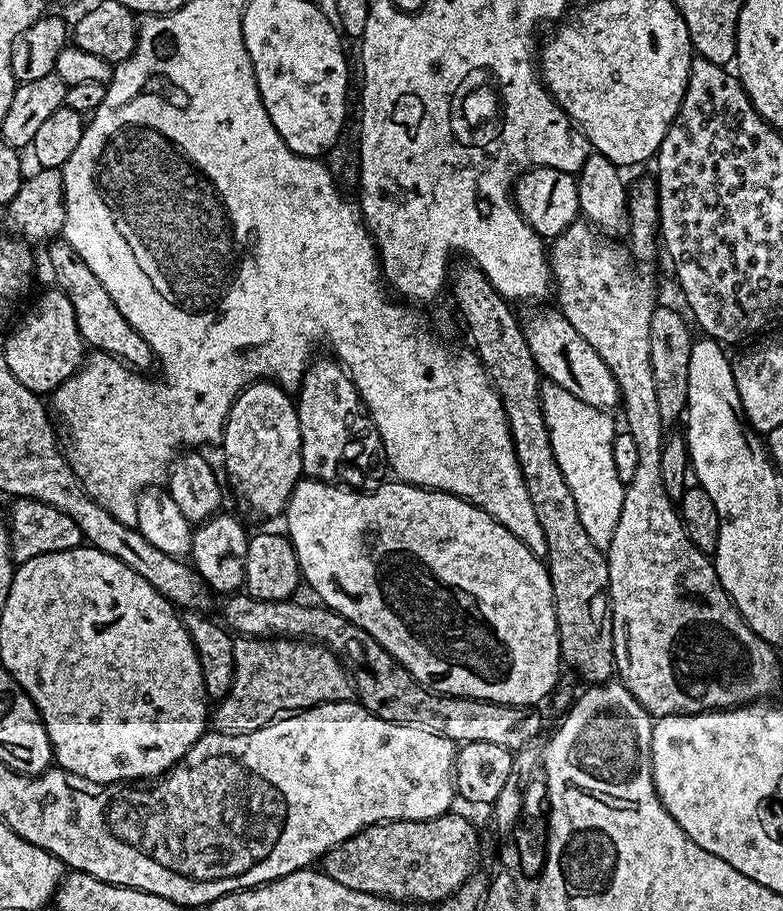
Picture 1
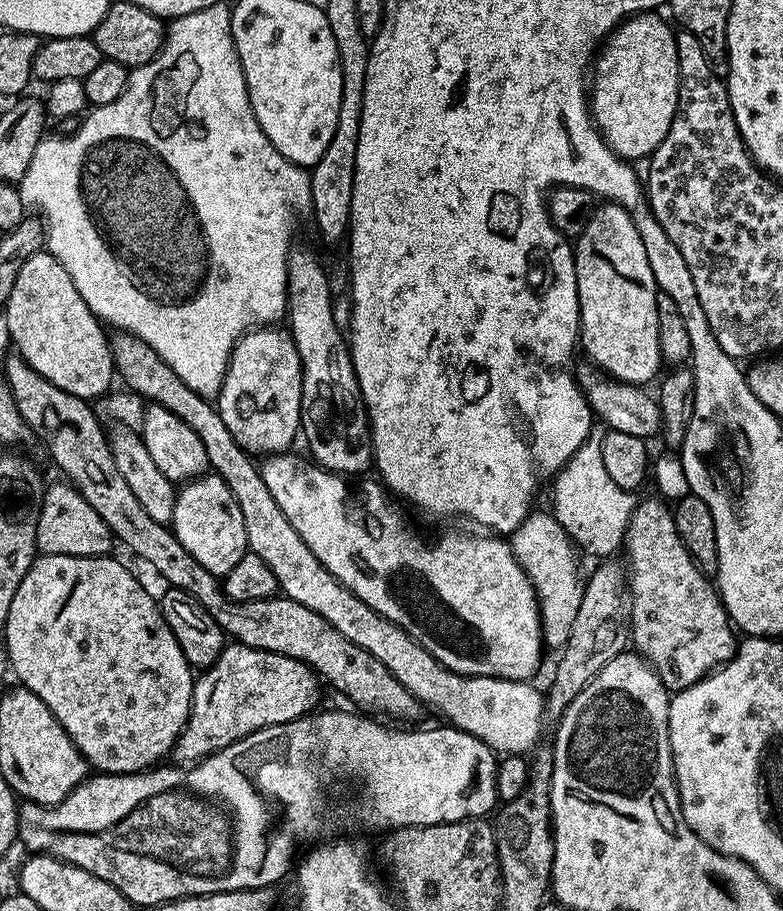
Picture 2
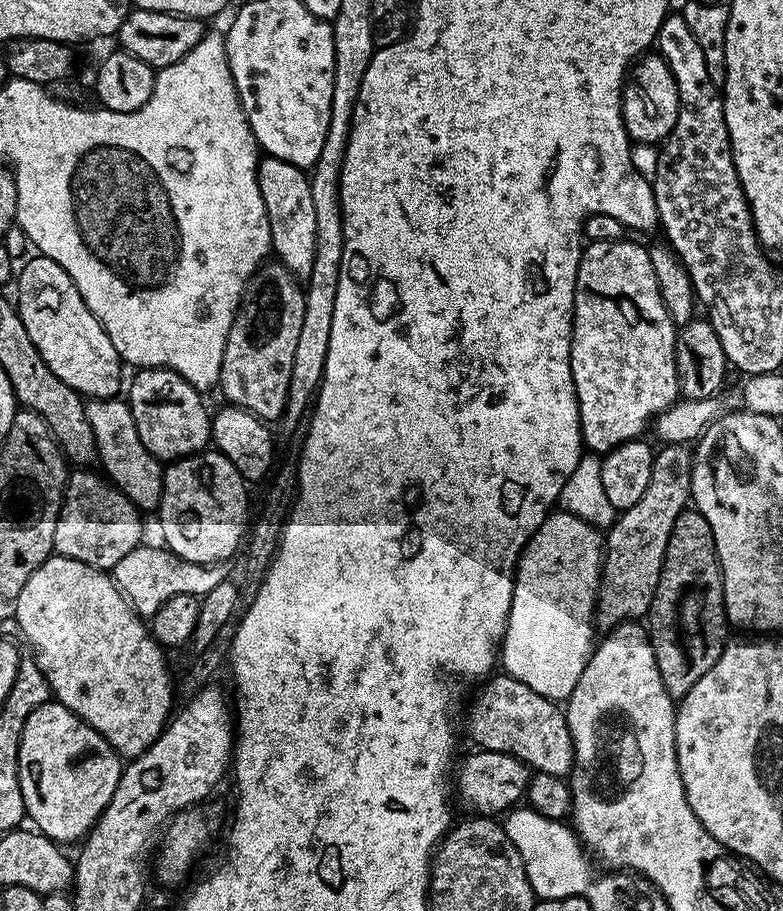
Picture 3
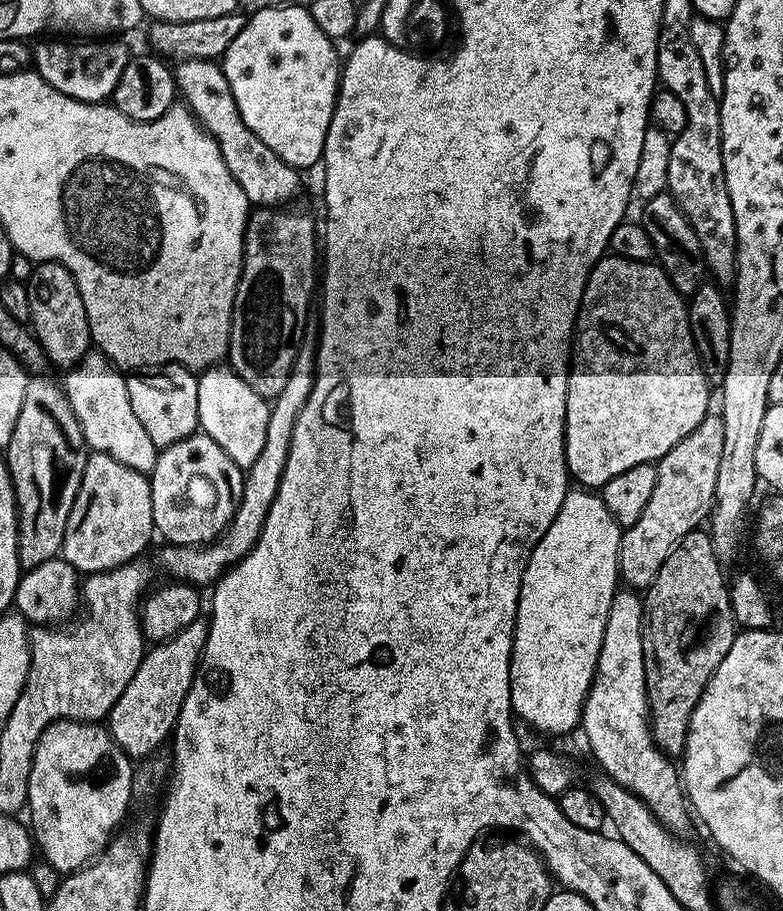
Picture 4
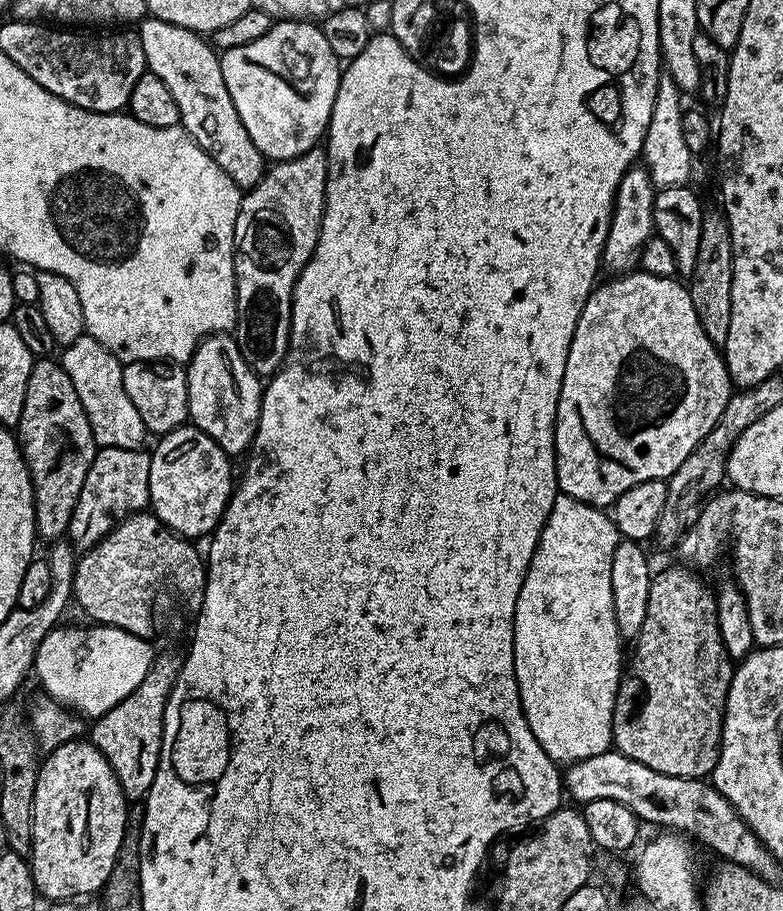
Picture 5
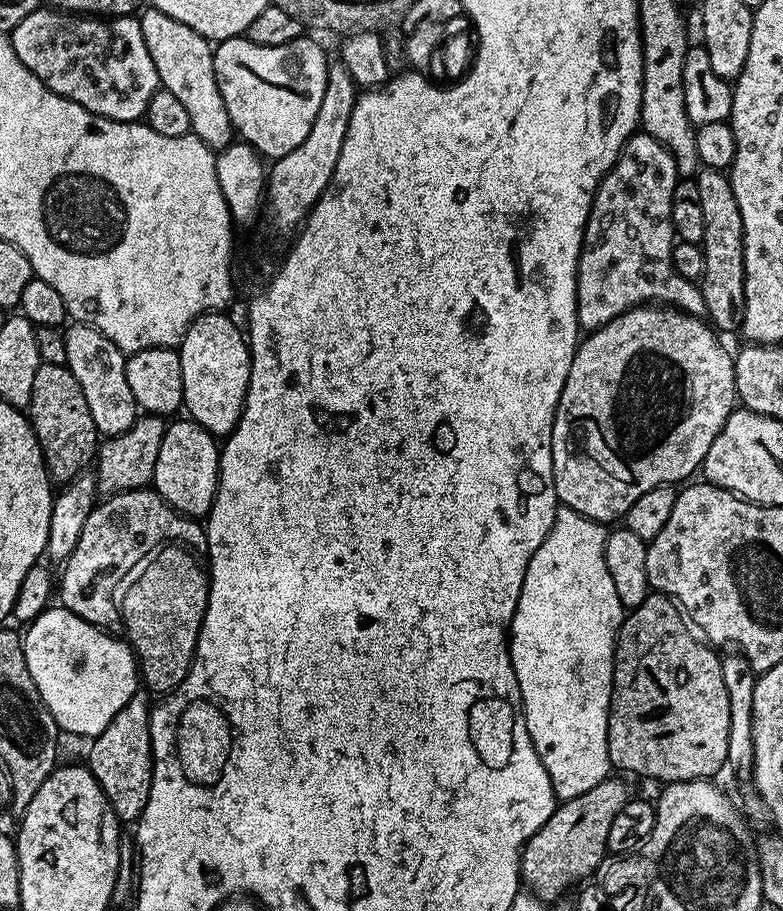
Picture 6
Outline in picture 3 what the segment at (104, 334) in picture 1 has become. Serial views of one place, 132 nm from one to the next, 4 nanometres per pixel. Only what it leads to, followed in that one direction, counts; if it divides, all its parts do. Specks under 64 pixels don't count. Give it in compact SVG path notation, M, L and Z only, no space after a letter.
M493 675L479 685L480 693L477 694L476 701L468 712L468 732L472 735L473 742L485 752L501 752L518 758L523 764L528 765L533 773L545 772L567 777L573 766L574 746L570 738L565 709L557 701L542 698L542 694L534 694L530 686L518 682L513 676L499 675Z

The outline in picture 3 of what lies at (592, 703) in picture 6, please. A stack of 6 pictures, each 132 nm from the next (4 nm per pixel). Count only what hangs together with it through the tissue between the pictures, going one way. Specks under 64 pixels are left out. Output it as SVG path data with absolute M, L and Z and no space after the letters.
M596 454L581 455L574 474L570 474L560 491L559 503L568 512L553 511L539 530L528 537L522 553L522 571L516 577L512 595L514 602L502 645L502 668L504 664L507 675L524 682L534 694L542 694L547 700L567 701L594 651L592 632L596 594L600 591L602 536L588 524L607 530L618 515L602 487L600 461Z

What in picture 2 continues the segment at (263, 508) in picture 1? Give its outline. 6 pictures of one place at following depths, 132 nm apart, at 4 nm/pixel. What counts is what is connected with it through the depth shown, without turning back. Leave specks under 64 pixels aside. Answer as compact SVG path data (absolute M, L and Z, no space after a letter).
M261 326L245 332L234 346L228 360L228 373L220 388L218 409L227 430L248 454L284 454L295 442L301 431L300 407L302 406L302 366L300 355L292 341L292 333L284 326Z

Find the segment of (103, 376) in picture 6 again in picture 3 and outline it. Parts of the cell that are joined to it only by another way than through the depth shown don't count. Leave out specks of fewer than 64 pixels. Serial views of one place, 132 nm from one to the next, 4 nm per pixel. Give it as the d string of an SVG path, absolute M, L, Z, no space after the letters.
M89 399L84 409L94 430L98 464L103 475L119 492L126 494L126 498L130 498L130 502L137 508L159 509L164 489L164 468L161 461L150 454L146 446L142 446L142 438L138 438L138 426L134 422L134 414L128 408L127 399Z

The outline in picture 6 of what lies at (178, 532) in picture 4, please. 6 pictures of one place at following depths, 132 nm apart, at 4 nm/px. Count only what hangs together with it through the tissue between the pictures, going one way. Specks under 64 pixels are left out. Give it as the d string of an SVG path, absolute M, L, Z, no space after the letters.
M191 418L183 419L173 419L165 427L162 450L158 450L152 484L156 493L183 516L204 518L212 508L220 482L220 448L217 437L201 424Z

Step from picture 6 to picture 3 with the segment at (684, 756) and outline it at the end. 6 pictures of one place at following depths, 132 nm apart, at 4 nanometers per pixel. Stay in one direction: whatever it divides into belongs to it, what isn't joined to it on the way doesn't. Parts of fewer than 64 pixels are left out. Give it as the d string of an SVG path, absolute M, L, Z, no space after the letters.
M686 510L678 514L666 554L660 581L646 617L652 638L654 658L668 695L682 698L718 662L729 643L730 625L724 605L724 576L716 553L714 530L701 512Z

